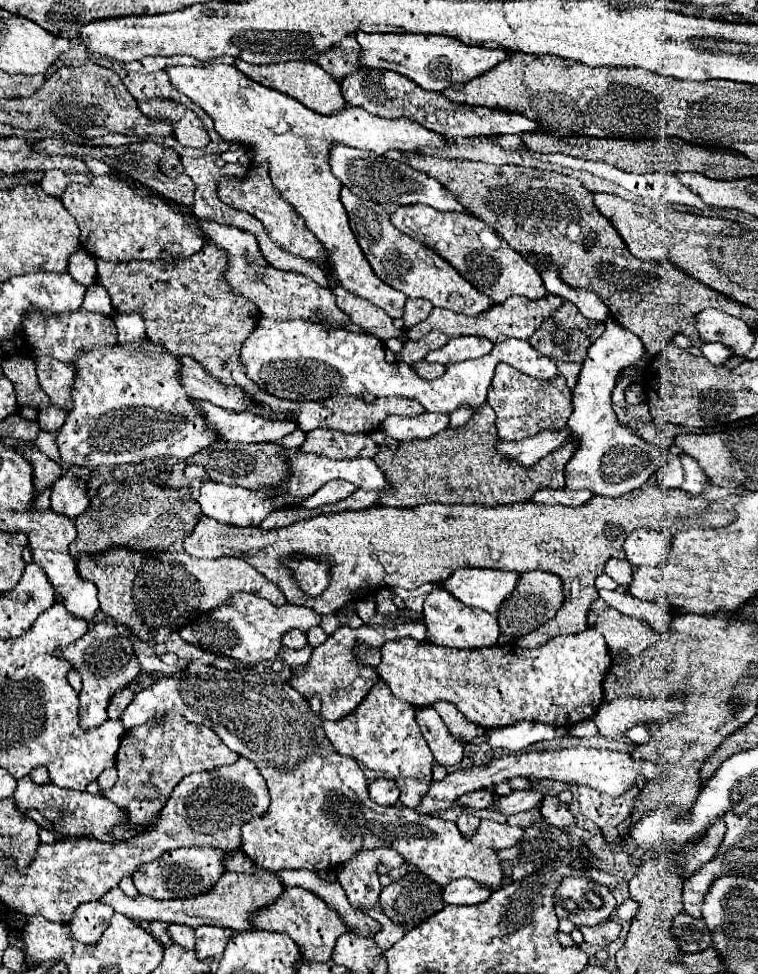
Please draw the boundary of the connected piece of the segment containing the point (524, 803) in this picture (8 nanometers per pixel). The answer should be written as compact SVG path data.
M535 788L531 790L513 790L509 796L503 796L501 800L495 802L495 810L511 816L511 814L519 814L519 812L527 812L533 810L541 804L543 794L539 794Z

